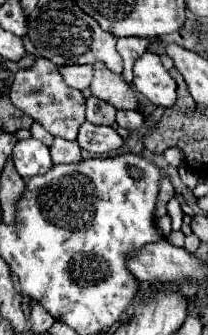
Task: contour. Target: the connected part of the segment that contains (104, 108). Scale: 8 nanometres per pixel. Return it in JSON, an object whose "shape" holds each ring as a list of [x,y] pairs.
{"shape":[[[97,97],[87,99],[87,121],[95,125],[113,125],[115,123],[115,107]]]}

